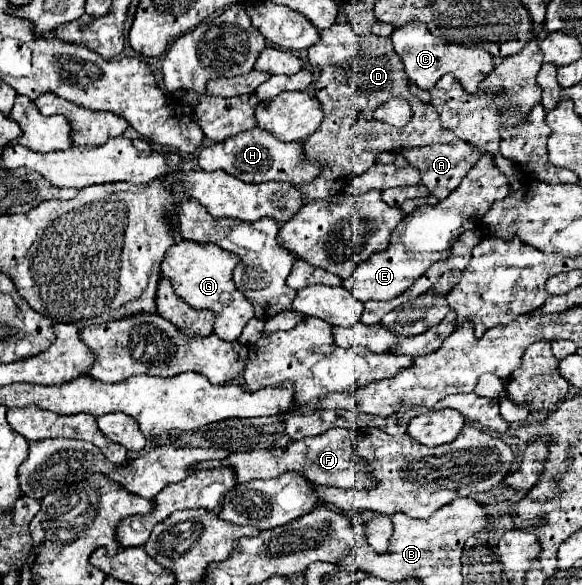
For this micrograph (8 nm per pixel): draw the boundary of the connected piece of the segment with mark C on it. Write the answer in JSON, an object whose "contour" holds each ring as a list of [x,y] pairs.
{"contour":[[[417,20],[409,22],[401,28],[395,28],[391,34],[391,40],[393,40],[395,52],[401,56],[403,64],[405,64],[407,78],[413,80],[423,90],[429,90],[439,80],[439,76],[453,74],[455,80],[459,80],[459,84],[467,92],[477,92],[477,84],[493,70],[493,60],[491,60],[489,52],[469,50],[459,44],[443,44],[443,42],[439,42],[439,38],[435,38],[427,30],[427,26],[423,22],[417,22]]]}

